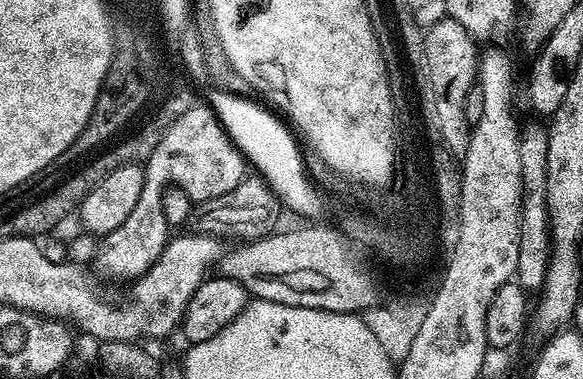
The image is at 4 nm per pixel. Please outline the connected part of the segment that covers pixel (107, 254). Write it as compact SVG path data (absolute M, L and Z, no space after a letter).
M150 156L145 161L143 189L141 198L137 198L137 206L133 206L129 218L125 218L125 222L121 222L117 230L102 237L98 245L97 265L99 264L105 275L134 282L151 269L153 262L157 262L169 239L167 216L163 213L163 188L167 188L168 184L164 176L159 176L159 172L155 172L155 159Z

